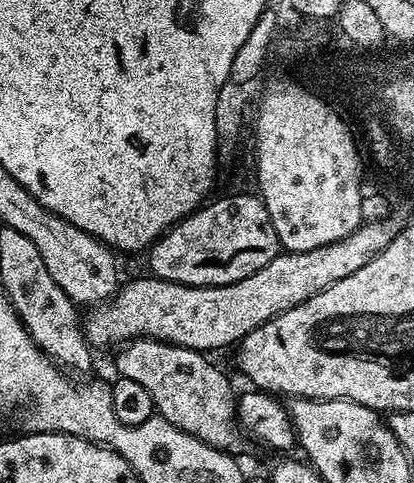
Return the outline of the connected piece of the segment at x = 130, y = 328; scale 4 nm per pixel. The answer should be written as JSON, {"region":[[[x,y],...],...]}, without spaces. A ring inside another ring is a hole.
{"region":[[[388,221],[361,222],[354,233],[337,243],[309,251],[278,254],[270,265],[258,269],[258,273],[250,273],[250,277],[242,277],[242,281],[230,285],[191,287],[155,277],[136,279],[125,287],[123,284],[107,303],[93,306],[89,310],[92,312],[83,316],[84,336],[93,349],[116,349],[134,339],[160,339],[164,343],[205,353],[228,347],[231,343],[232,346],[239,344],[241,339],[275,315],[294,309],[294,305],[302,305],[302,301],[334,285],[334,281],[358,273],[366,261],[374,261],[374,257],[390,245],[394,234],[394,227],[390,224]]]}

